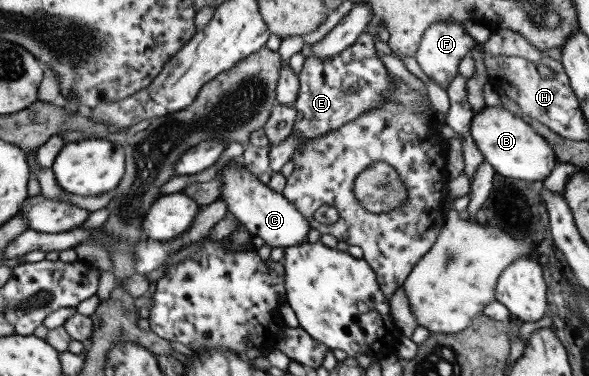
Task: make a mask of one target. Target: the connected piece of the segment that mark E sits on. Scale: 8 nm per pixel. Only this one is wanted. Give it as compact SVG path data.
M368 31L338 56L326 61L306 57L298 77L300 91L293 133L308 140L342 127L344 123L355 120L360 114L392 98L392 79L377 57L373 37Z

